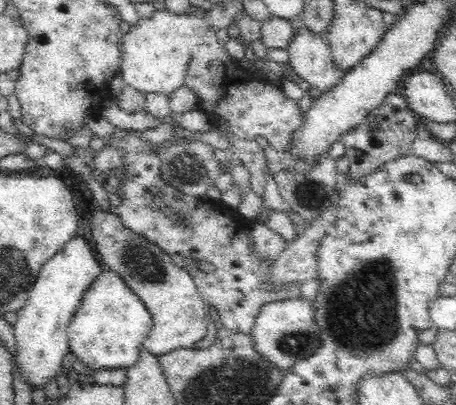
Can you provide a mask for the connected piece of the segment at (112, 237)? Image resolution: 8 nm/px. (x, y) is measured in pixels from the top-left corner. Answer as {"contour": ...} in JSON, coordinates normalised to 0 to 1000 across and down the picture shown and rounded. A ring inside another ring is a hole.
{"contour":[[[217,511],[202,526],[197,546],[197,570],[202,570],[202,595],[206,615],[224,644],[224,654],[239,664],[237,669],[259,677],[272,689],[272,699],[311,738],[316,756],[333,780],[333,812],[325,832],[314,842],[314,857],[338,879],[364,877],[395,859],[421,862],[432,842],[447,837],[454,827],[452,795],[454,778],[463,770],[439,733],[430,701],[421,681],[401,659],[395,659],[375,630],[368,630],[357,615],[351,615],[340,600],[320,590],[314,580],[303,580],[296,570],[272,558],[272,546],[250,521],[226,521]]]}

